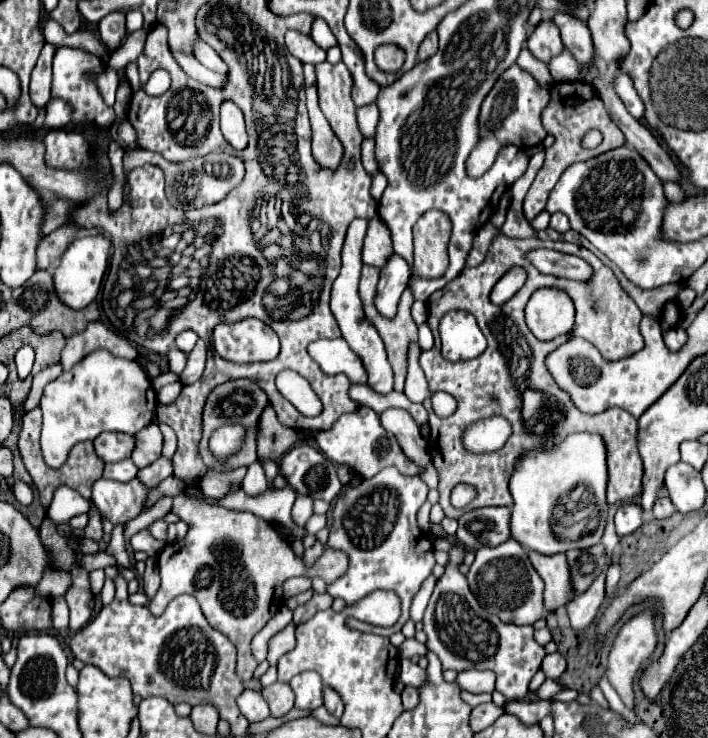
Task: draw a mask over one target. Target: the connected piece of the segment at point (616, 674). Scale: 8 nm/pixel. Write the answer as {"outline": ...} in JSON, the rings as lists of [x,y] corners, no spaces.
{"outline":[[[646,608],[646,610],[638,612],[638,614],[634,614],[632,618],[628,618],[624,622],[624,626],[620,628],[618,636],[614,638],[614,642],[610,646],[610,652],[608,652],[606,678],[612,684],[612,688],[618,692],[618,696],[622,698],[626,708],[630,708],[630,710],[634,710],[634,678],[636,678],[638,670],[642,668],[642,664],[646,660],[650,660],[650,656],[654,654],[654,650],[658,646],[654,618],[656,618],[656,612],[650,610],[650,608]]]}

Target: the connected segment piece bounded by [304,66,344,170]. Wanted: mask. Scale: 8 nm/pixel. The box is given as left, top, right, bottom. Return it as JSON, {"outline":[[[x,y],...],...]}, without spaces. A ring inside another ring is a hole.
{"outline":[[[304,66],[304,78],[306,78],[306,102],[310,112],[310,124],[312,124],[312,156],[320,168],[336,170],[344,156],[344,146],[338,140],[338,136],[332,132],[328,120],[318,108],[318,96],[316,96],[316,74],[314,66]]]}

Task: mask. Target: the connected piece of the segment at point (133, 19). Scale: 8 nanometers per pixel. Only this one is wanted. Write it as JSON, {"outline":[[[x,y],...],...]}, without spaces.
{"outline":[[[138,10],[128,12],[128,14],[126,14],[126,30],[128,30],[128,34],[132,34],[132,32],[142,29],[143,22],[144,17],[141,12],[138,12]]]}

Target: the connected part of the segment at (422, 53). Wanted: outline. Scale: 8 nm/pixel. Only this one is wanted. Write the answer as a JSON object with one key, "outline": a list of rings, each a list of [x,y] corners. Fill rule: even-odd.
{"outline":[[[432,32],[428,34],[423,42],[420,44],[420,50],[418,50],[418,60],[425,61],[431,55],[438,51],[438,34],[437,32]]]}

